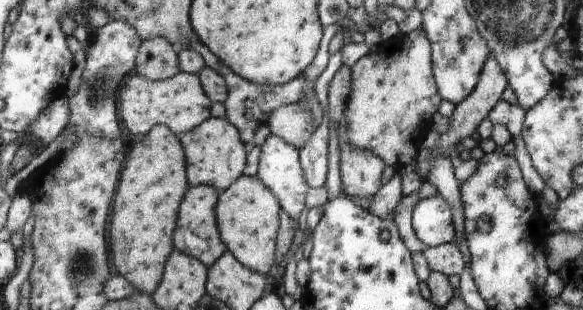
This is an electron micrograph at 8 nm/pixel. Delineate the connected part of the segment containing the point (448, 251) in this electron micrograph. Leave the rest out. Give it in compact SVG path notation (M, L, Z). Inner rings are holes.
M455 240L437 247L425 248L422 254L431 272L443 274L447 278L452 275L460 276L466 267Z

